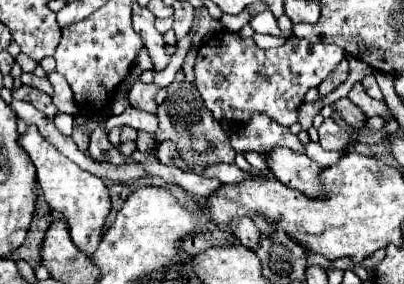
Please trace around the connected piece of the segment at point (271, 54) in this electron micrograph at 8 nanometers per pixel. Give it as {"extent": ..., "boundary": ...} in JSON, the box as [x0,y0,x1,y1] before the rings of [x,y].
{"extent":[195,32,345,126],"boundary":[[[223,32],[199,46],[195,60],[195,86],[217,120],[245,124],[253,114],[267,114],[281,126],[297,122],[297,110],[311,86],[319,86],[327,74],[345,58],[333,44],[311,44],[297,36],[279,48],[259,48],[253,38]]]}

